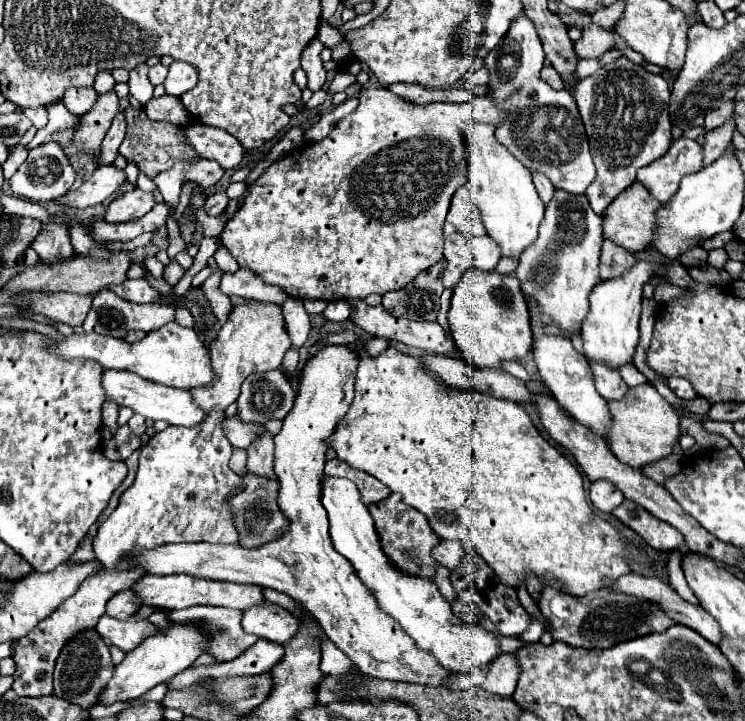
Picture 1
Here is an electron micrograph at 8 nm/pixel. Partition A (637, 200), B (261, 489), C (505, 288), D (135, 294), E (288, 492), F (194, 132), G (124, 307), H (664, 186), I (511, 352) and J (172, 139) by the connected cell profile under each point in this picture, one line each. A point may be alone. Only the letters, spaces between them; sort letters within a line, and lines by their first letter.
A
B
C I
D
E
F
G
H
J

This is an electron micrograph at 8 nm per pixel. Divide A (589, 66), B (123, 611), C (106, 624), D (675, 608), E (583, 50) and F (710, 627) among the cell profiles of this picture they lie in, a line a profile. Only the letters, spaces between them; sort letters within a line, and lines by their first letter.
A
B
C
D F
E

